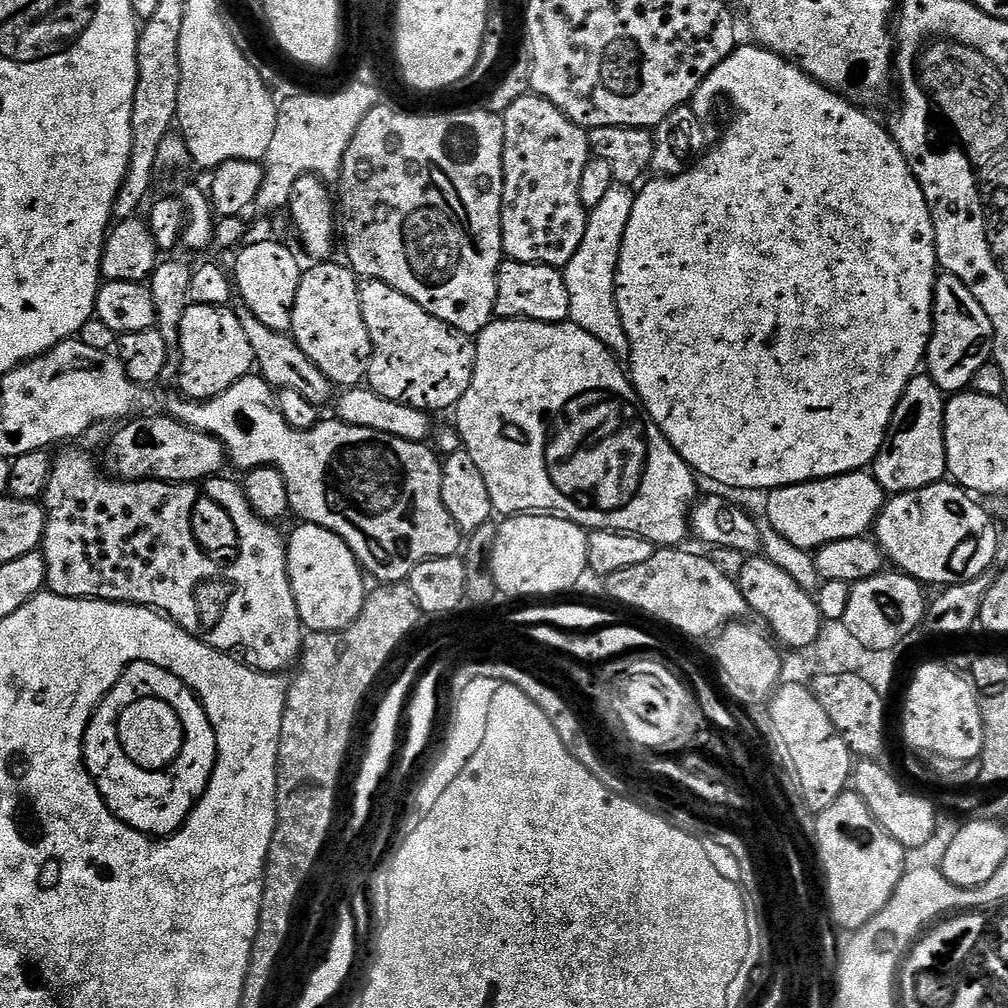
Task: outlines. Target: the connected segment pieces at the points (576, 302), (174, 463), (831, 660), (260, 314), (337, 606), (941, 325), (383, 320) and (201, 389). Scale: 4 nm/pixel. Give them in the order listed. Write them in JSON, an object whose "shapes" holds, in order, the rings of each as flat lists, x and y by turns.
{"shapes":[[[613,184,588,213,586,234,582,234,582,246,562,269,566,282,566,294,570,294,570,314,568,320,576,324,586,334,594,334,602,346,606,346,617,358,628,358,632,354,632,343,622,326,622,314,618,314,616,301,616,271,622,250,622,238,626,225,630,222,630,210,634,210,636,192,629,185]],[[144,414,132,418,121,430,113,431,112,440,103,449,102,468,107,475,121,480,167,480,203,482,215,477,226,465,224,444,210,434,188,428,167,414]],[[824,620,818,638,811,646,789,651,783,657,780,678,785,684,803,684,806,678,822,674,858,674,866,678,866,682,870,682,874,690,888,694,891,693,892,679,896,676,896,655,895,651,879,652,862,646,862,642,858,642,858,638,850,634,843,620]],[[272,240,245,243,236,254,234,288,239,299,252,311,254,318,262,322,262,326,268,326,275,332,291,333,294,298,302,275,302,267,295,254,286,245,275,244]],[[307,522,287,537,288,577,294,590,298,614,308,632,337,632,350,626,360,616,366,599,365,573,356,555,330,530]],[[937,275,932,303,932,337,926,357,926,372,933,382,946,394,965,391,974,374,993,359,993,338,994,326,990,318,986,318,986,310,982,310,978,298,970,294,966,282,956,276]],[[381,280,359,281,362,318,366,318,366,330,370,330,372,339,372,361,368,367,367,383,372,391,382,398,402,402,411,408,417,408,429,414,455,409,456,404,466,394,470,378,474,374,476,361,476,342,471,336,450,327,446,322,434,318,418,302,406,298,394,286,386,286]],[[189,303,181,320,181,358,178,367,180,367,180,388,184,391,181,393,189,400,212,400,218,394,230,390,234,382,238,382,253,371,254,361,250,341,246,339,246,330,242,330,242,322,238,322,231,307,219,308]]]}

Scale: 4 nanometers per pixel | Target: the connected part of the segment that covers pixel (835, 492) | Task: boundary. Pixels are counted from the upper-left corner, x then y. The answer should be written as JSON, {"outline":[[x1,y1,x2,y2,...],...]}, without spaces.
{"outline":[[868,470,774,488,767,496,767,523,778,534,782,534,786,542,809,550,838,542,842,538,865,535,875,525,886,503,884,488]]}

